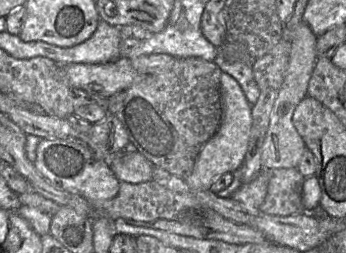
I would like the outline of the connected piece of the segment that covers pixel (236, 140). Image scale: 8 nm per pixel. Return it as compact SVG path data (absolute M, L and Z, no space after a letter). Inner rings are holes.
M222 72L220 78L222 119L215 135L202 147L191 174L184 179L195 191L207 191L223 174L233 173L241 168L248 149L252 127L252 105L249 103L238 81Z

